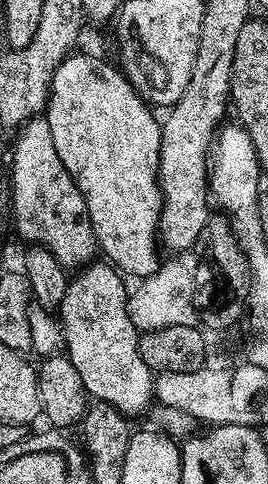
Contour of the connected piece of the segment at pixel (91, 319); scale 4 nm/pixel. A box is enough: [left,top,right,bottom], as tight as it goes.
[60,259,155,419]

